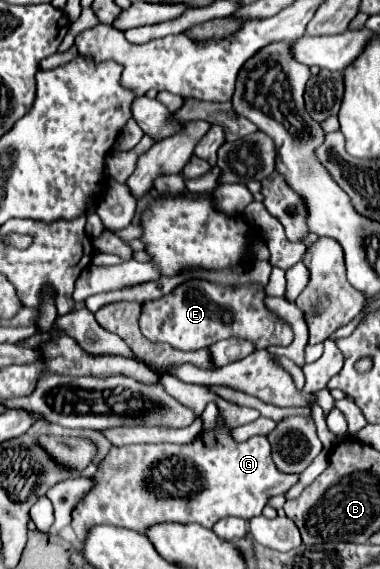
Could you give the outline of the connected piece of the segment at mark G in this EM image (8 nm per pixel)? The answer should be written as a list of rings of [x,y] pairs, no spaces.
[[[220,422],[214,430],[202,432],[192,444],[176,446],[176,444],[136,444],[136,446],[114,446],[110,454],[102,460],[100,470],[96,472],[96,486],[88,492],[82,504],[74,510],[72,528],[78,536],[78,542],[84,540],[84,532],[96,524],[112,524],[130,528],[136,532],[144,532],[148,526],[158,522],[180,522],[180,524],[200,524],[204,528],[212,528],[220,518],[238,516],[250,520],[262,514],[262,508],[270,498],[286,494],[300,476],[284,474],[276,468],[270,444],[264,436],[248,438],[246,442],[236,442],[226,430],[222,430]]]

